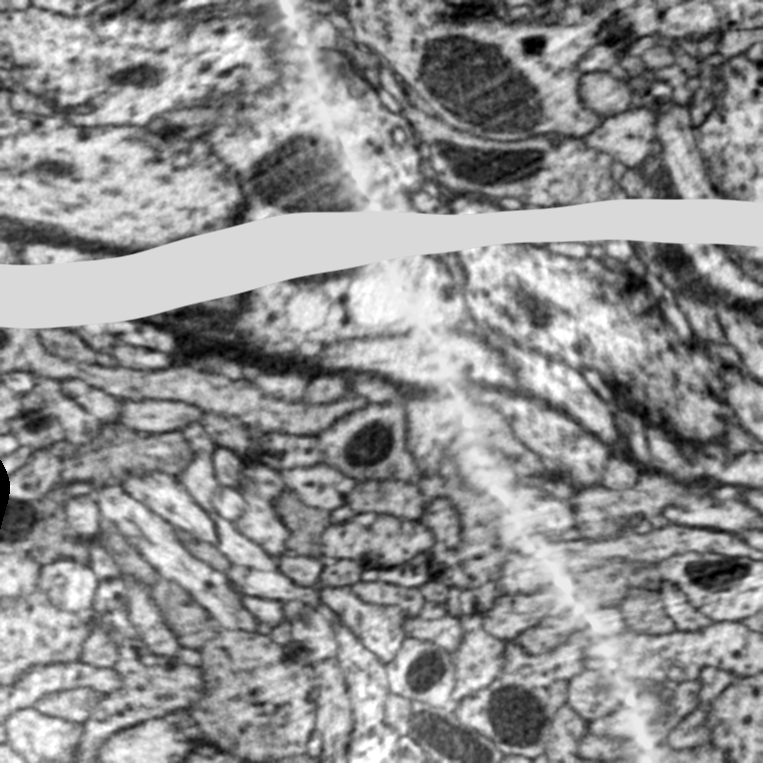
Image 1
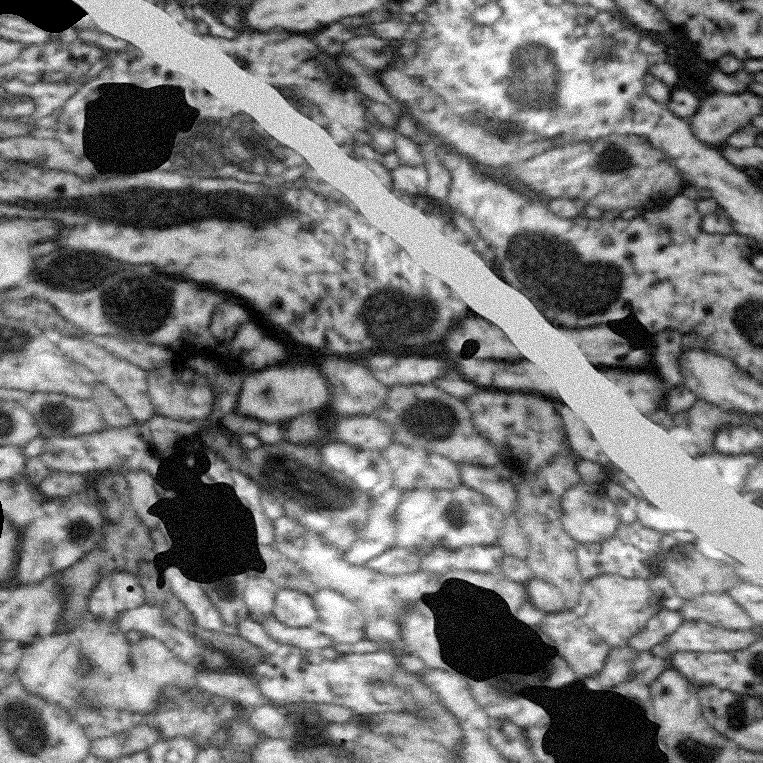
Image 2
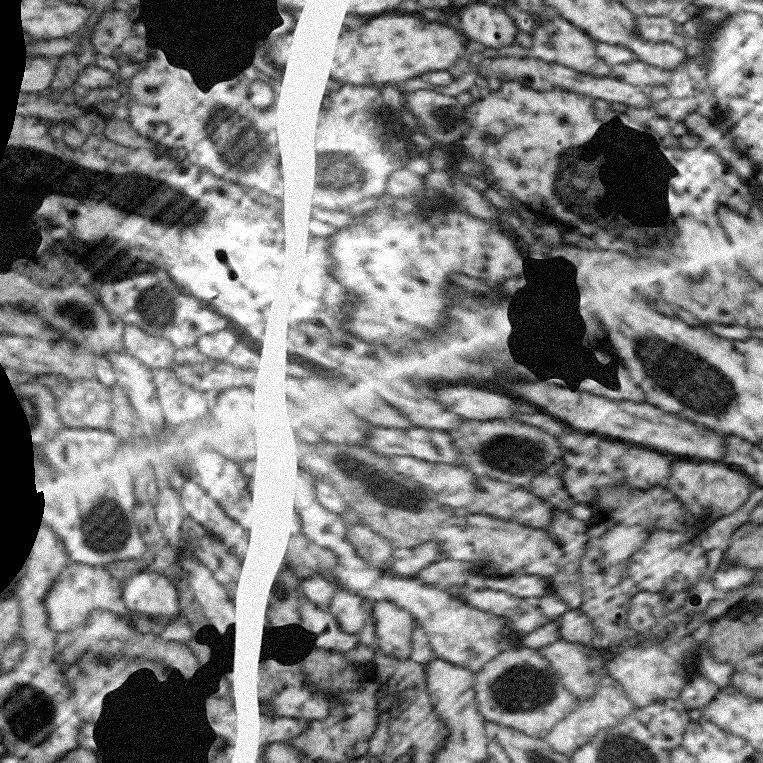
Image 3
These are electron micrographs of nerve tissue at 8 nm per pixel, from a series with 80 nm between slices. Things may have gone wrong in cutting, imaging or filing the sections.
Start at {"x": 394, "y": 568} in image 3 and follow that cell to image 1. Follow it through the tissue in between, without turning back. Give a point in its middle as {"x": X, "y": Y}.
{"x": 303, "y": 571}

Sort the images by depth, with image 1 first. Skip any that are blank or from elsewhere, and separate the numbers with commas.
1, 3, 2

